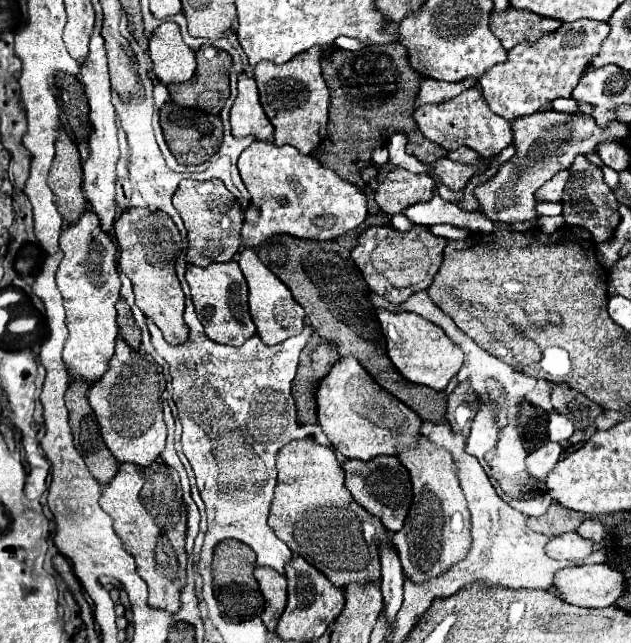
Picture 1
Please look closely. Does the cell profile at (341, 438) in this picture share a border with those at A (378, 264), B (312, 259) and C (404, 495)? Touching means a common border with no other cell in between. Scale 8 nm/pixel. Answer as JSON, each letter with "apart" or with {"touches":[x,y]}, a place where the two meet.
{"A":"apart","B":{"touches":[383,387]},"C":{"touches":[370,458]}}

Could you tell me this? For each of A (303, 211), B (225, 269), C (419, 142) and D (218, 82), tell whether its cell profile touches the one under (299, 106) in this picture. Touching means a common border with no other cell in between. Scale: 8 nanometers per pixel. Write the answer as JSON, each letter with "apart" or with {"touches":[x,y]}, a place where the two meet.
{"A":{"touches":[291,146]},"B":"apart","C":{"touches":[329,100]},"D":"apart"}

